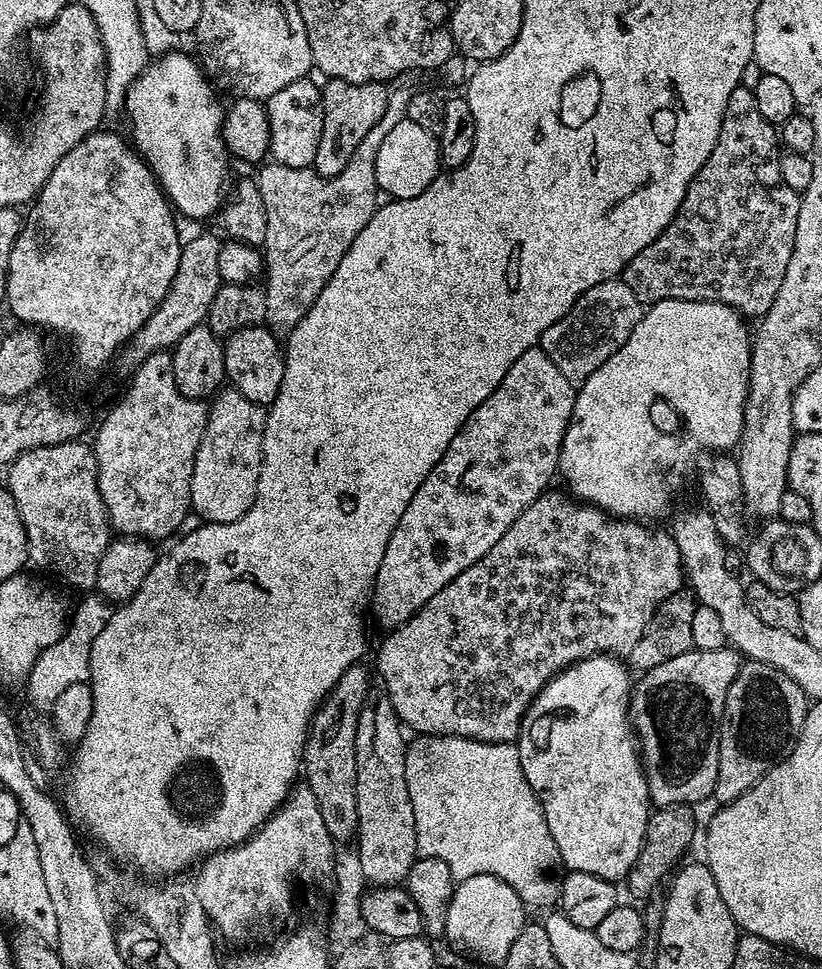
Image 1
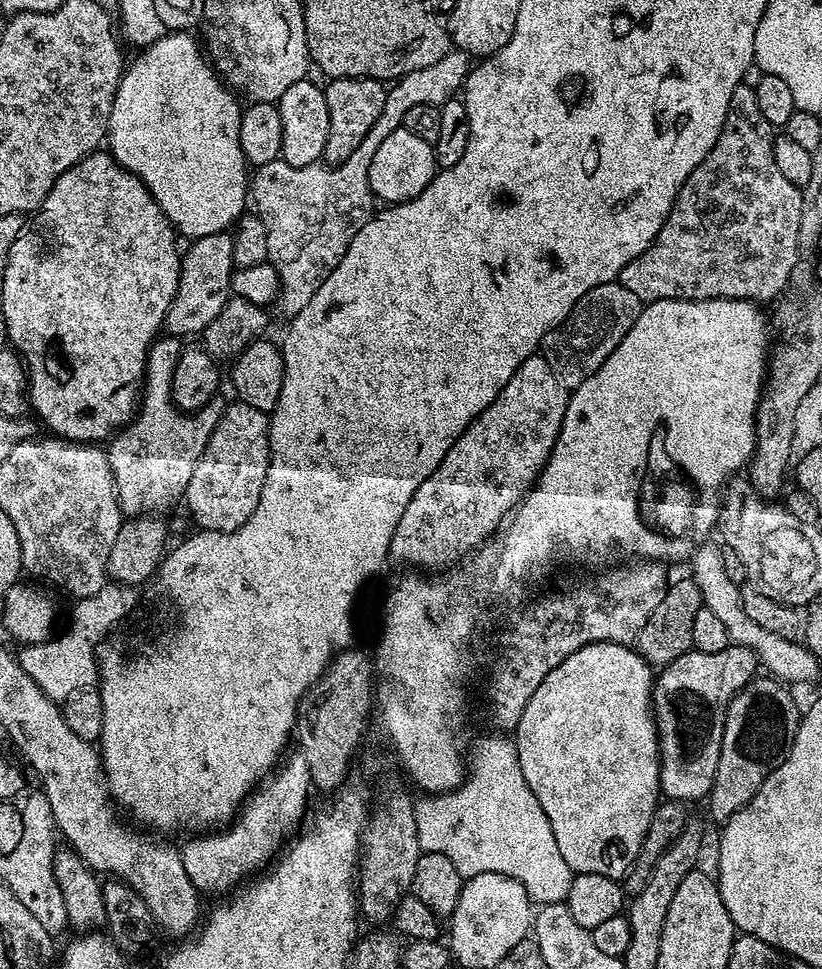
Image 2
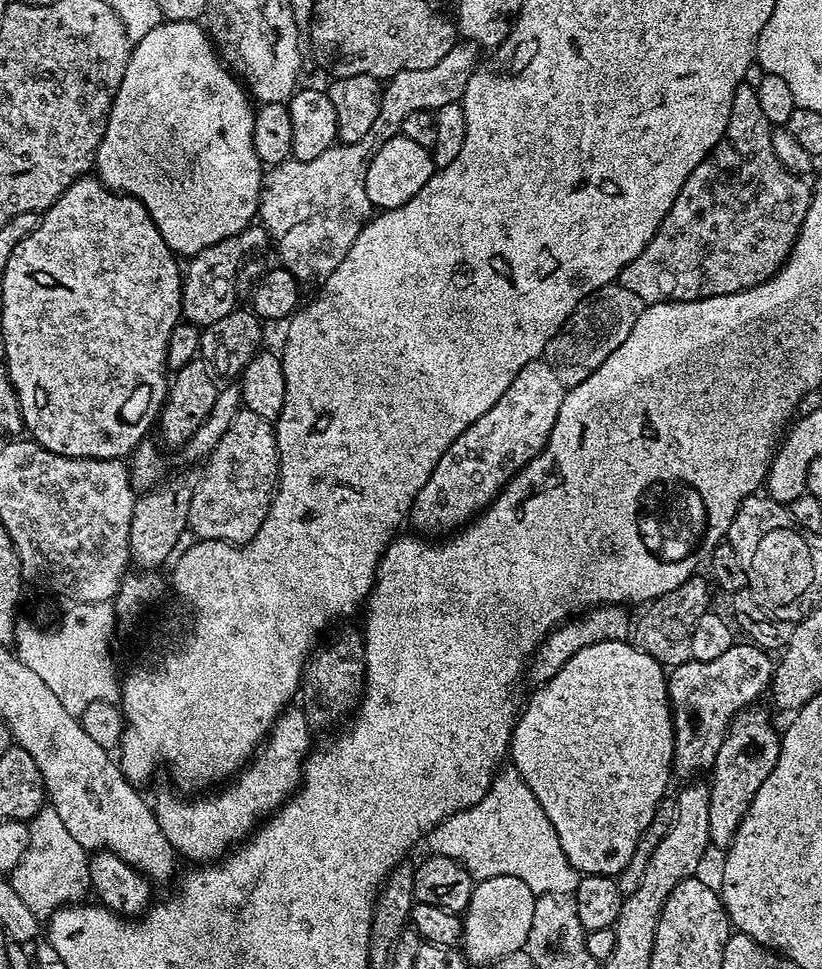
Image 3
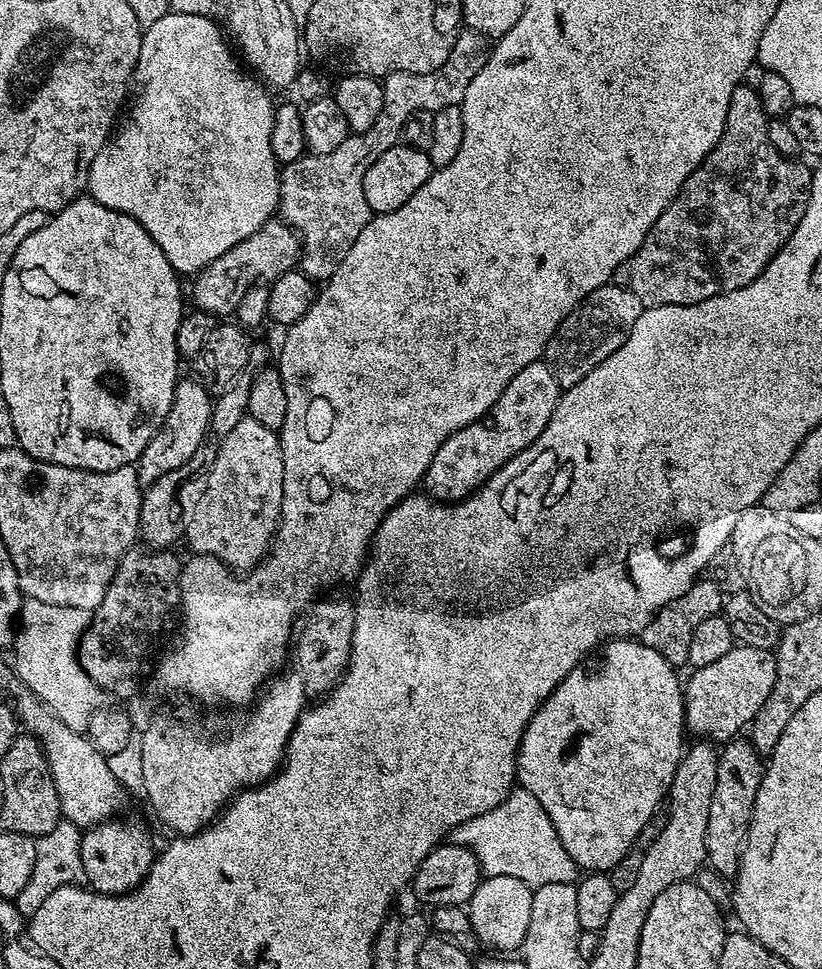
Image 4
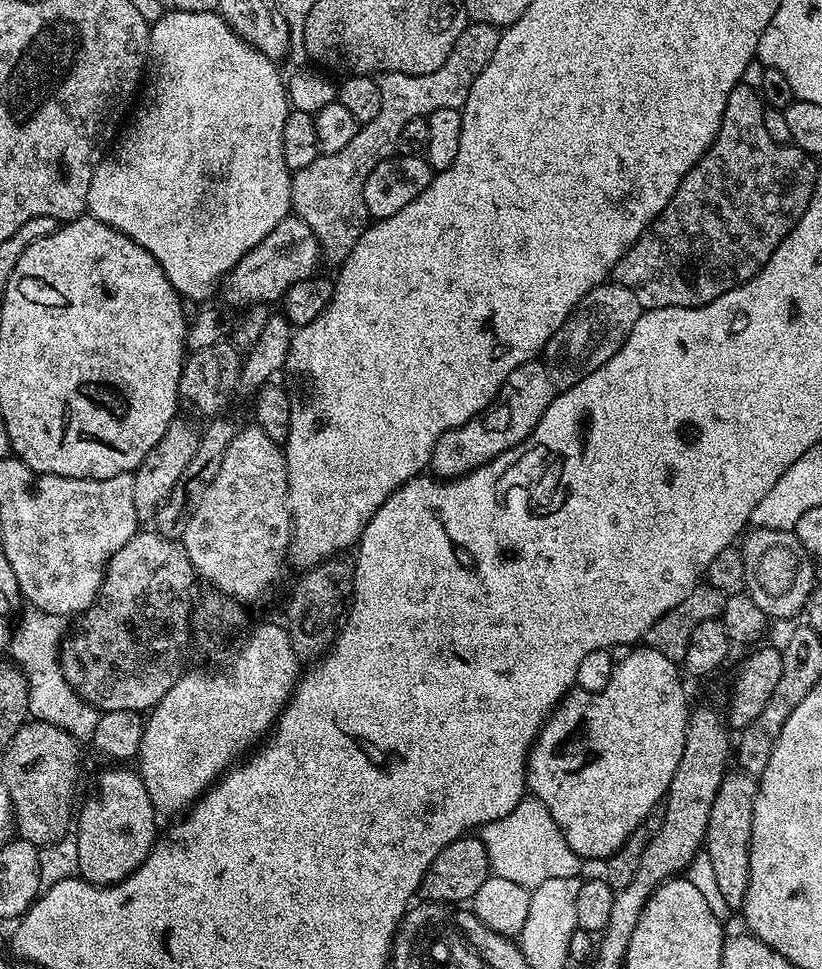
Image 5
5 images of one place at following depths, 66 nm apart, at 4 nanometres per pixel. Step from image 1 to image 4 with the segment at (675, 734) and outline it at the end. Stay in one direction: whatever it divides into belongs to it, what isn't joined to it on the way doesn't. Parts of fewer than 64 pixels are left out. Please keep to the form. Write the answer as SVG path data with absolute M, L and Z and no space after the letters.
M745 644L733 646L718 662L702 666L691 673L684 689L684 726L704 742L727 742L739 728L747 729L762 710L776 681L776 653L766 648L751 648Z

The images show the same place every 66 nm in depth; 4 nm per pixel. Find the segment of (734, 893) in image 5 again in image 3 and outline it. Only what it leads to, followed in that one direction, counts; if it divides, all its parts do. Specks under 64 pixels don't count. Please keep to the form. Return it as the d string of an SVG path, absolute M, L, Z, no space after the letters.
M749 706L733 718L726 738L710 769L710 841L720 850L727 849L734 834L758 794L758 786L770 778L770 770L778 762L781 733L772 725L772 716L761 706Z

